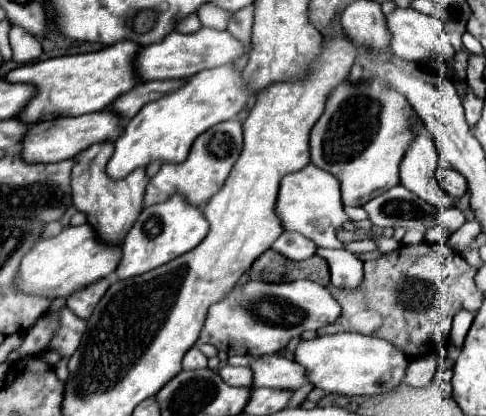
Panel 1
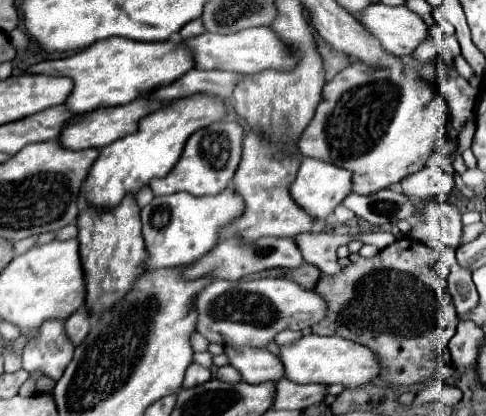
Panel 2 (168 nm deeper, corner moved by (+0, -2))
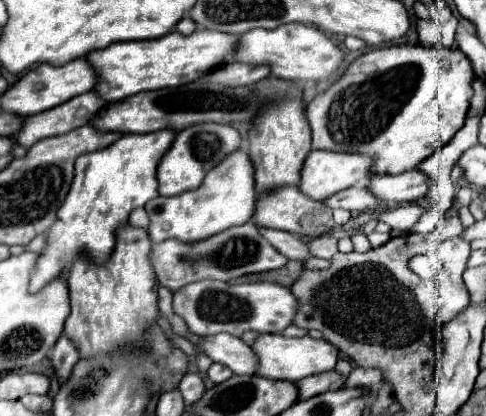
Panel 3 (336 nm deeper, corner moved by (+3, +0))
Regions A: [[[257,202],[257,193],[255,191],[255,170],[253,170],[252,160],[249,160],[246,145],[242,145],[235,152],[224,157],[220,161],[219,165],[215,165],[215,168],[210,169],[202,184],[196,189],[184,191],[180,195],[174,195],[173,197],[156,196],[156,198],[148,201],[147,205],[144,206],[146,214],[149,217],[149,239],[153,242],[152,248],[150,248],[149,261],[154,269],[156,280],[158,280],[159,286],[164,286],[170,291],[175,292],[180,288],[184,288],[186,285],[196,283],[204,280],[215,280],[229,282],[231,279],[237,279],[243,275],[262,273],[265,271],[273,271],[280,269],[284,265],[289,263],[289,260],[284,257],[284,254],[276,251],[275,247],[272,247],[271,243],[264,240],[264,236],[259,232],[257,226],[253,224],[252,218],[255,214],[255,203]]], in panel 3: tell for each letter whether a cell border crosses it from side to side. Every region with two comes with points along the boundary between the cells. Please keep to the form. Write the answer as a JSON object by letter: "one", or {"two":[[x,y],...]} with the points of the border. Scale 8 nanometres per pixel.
{"A":{"two":[[251,221],[233,225],[222,232],[192,243],[176,239],[164,239],[153,243]]}}

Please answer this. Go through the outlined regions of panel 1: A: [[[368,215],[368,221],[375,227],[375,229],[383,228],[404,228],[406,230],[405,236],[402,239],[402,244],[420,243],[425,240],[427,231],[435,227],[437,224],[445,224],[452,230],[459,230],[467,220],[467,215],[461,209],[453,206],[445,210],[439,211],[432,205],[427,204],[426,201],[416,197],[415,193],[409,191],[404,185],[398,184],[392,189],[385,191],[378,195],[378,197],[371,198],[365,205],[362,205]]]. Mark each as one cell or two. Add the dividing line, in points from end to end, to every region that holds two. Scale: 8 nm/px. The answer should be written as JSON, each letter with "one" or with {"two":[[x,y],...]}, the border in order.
{"A":"one"}

